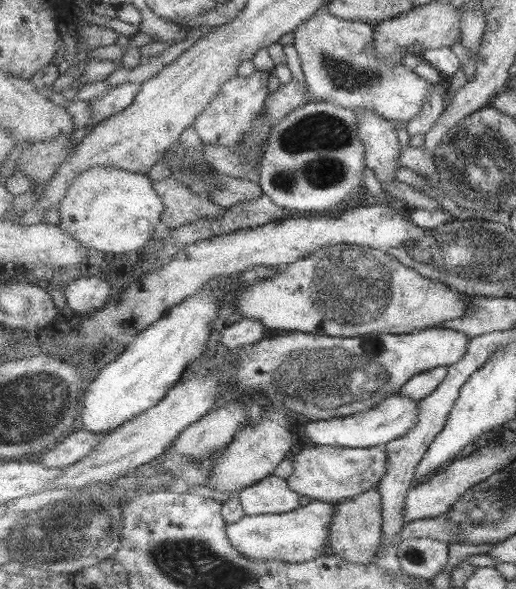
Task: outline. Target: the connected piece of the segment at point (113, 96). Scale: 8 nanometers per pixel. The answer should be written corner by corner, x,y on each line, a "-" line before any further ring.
122,83
112,87
105,96
89,103
77,98
67,101
65,97
61,96
61,93
55,96
55,102
61,104
69,111
69,114
73,115
76,128
89,126
90,129
95,130
96,124
130,108
141,89
142,84

